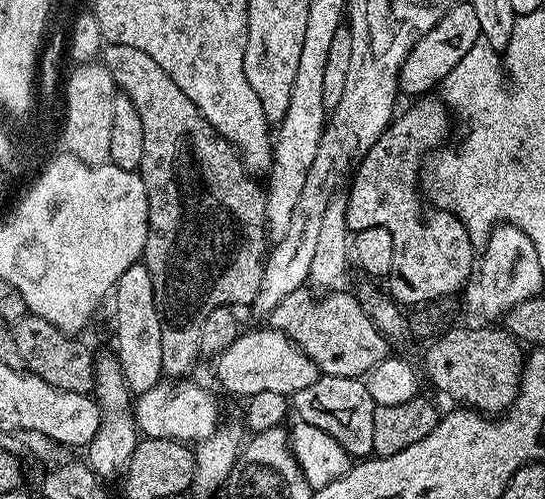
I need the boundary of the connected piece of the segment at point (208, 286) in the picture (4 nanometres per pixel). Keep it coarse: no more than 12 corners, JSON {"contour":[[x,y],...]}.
{"contour":[[150,55],[103,65],[143,121],[163,372],[252,304],[266,188]]}

